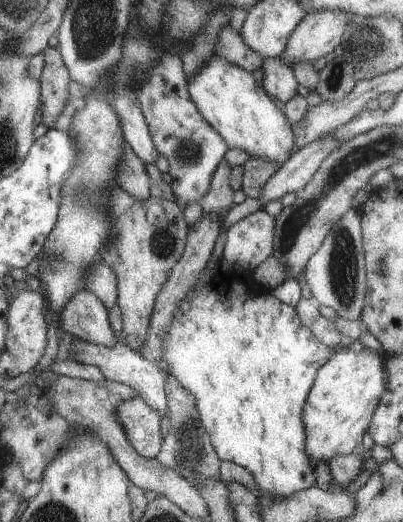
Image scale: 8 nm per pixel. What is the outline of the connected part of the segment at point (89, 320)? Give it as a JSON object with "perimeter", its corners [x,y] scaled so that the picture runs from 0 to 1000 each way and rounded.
{"perimeter":[[[196,554],[176,575],[151,588],[144,625],[159,638],[186,642],[201,653],[275,665],[295,655],[268,609],[268,592],[256,579],[221,556]]]}

